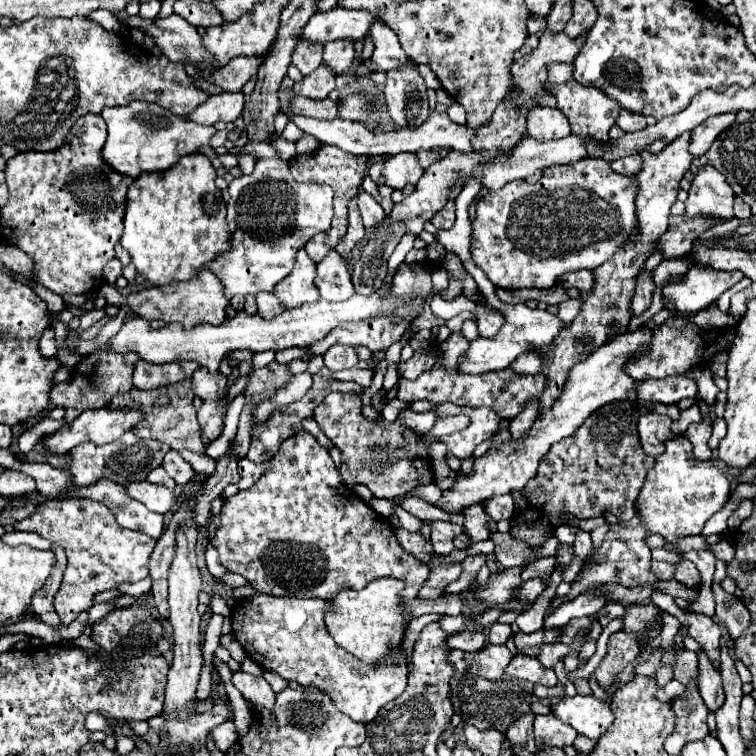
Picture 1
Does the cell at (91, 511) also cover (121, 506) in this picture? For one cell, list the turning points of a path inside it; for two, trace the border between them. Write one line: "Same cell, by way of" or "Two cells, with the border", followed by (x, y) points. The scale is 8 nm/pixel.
Two cells, with the border (72, 495), (77, 496), (79, 499), (90, 499), (105, 504), (105, 507), (108, 507), (109, 511), (113, 512), (122, 528), (135, 530), (157, 539)

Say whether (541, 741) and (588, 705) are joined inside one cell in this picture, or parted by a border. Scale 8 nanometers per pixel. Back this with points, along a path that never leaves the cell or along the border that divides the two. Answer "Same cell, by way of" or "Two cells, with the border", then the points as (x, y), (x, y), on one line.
Two cells, with the border (551, 713), (555, 714), (556, 718), (559, 718), (562, 722), (565, 722), (567, 725), (570, 725), (574, 730), (576, 730), (576, 732), (579, 735)

